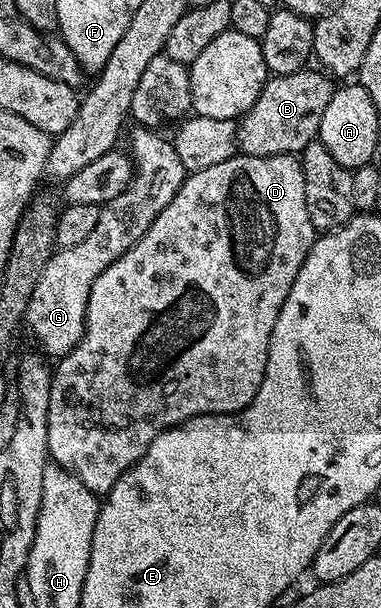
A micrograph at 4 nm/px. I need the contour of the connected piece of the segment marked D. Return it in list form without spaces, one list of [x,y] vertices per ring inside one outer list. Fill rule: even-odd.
[[[237,153],[233,157],[222,160],[222,164],[214,164],[210,168],[191,171],[185,177],[182,188],[178,190],[174,196],[174,200],[170,200],[170,204],[166,204],[166,208],[162,208],[162,212],[158,212],[154,224],[150,224],[150,228],[144,233],[142,240],[134,243],[121,258],[111,259],[108,267],[96,277],[94,284],[90,288],[90,296],[88,297],[88,304],[84,313],[84,335],[82,336],[82,340],[66,357],[59,359],[55,363],[52,372],[52,383],[50,384],[50,420],[48,421],[49,459],[55,465],[61,466],[63,470],[71,470],[72,473],[76,474],[78,480],[82,480],[82,484],[86,488],[90,488],[90,492],[94,492],[97,496],[103,496],[112,491],[114,484],[118,484],[120,477],[143,456],[146,448],[150,448],[150,444],[154,444],[154,440],[162,432],[166,432],[175,426],[180,426],[183,422],[190,420],[194,416],[202,416],[203,414],[237,414],[238,411],[246,409],[254,400],[254,396],[264,379],[268,349],[270,348],[270,336],[274,332],[274,324],[278,320],[278,312],[282,312],[282,304],[286,304],[286,296],[290,296],[290,288],[294,288],[294,280],[298,280],[298,268],[302,268],[302,264],[306,260],[310,248],[316,243],[317,237],[318,232],[310,220],[310,211],[306,208],[306,180],[302,176],[300,159],[297,155],[275,154],[274,156],[250,156],[249,154]]]

